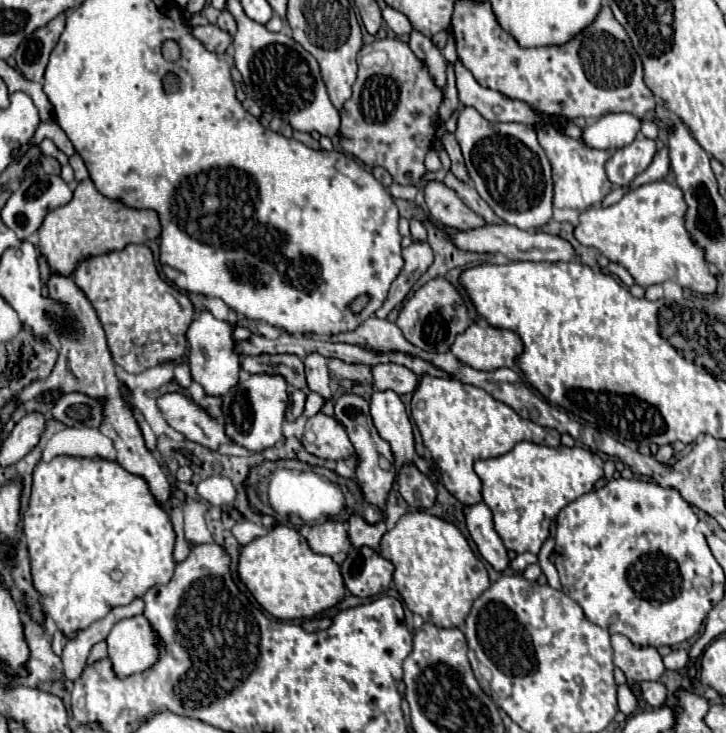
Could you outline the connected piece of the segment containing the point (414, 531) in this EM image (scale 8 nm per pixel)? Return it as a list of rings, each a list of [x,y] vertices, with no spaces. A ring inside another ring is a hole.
[[[427,512],[403,514],[397,526],[383,536],[379,554],[395,566],[393,582],[405,606],[439,628],[463,624],[473,602],[489,588],[487,568],[479,560],[477,572],[477,556],[461,530]]]

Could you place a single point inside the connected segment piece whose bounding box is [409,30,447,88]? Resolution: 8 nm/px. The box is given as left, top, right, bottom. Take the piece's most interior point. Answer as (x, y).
(422, 46)

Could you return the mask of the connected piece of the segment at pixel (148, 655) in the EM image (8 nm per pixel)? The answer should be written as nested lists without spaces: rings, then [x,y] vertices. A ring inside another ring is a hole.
[[[133,616],[117,622],[107,636],[107,652],[113,672],[127,678],[145,672],[159,658],[157,632],[145,616]]]

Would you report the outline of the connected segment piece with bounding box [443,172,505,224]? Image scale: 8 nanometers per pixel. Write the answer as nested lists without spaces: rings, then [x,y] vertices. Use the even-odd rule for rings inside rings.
[[[451,172],[447,174],[447,178],[445,178],[443,182],[445,182],[449,188],[453,188],[453,190],[459,194],[459,198],[461,198],[475,214],[481,214],[481,218],[485,218],[487,224],[505,224],[505,222],[501,222],[501,218],[497,218],[497,216],[493,214],[491,206],[477,194],[477,190],[473,190],[471,184],[465,184],[465,182],[457,180]]]

